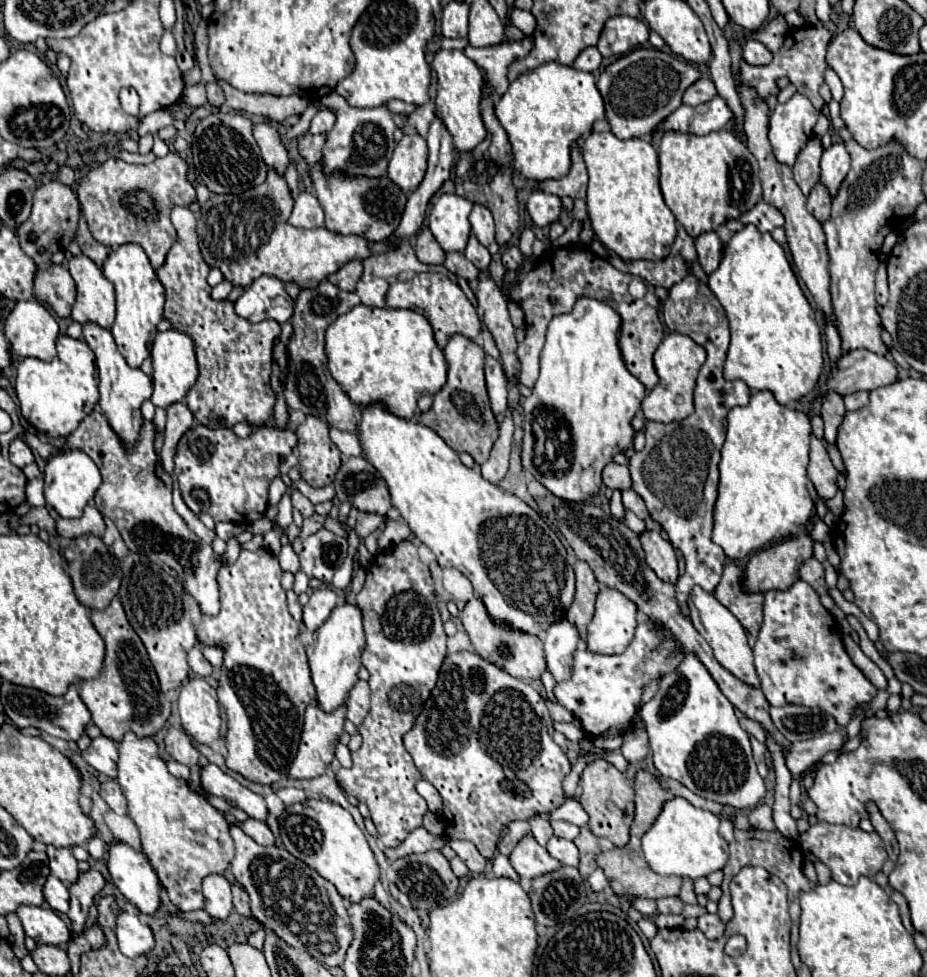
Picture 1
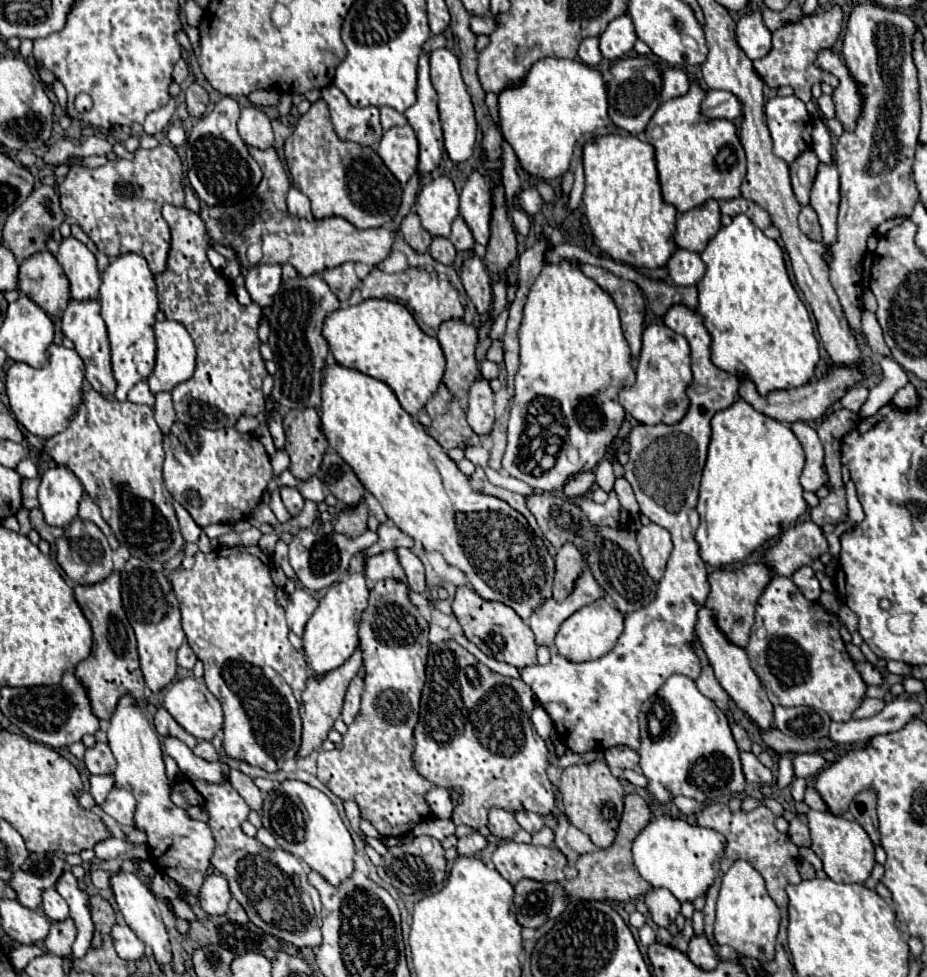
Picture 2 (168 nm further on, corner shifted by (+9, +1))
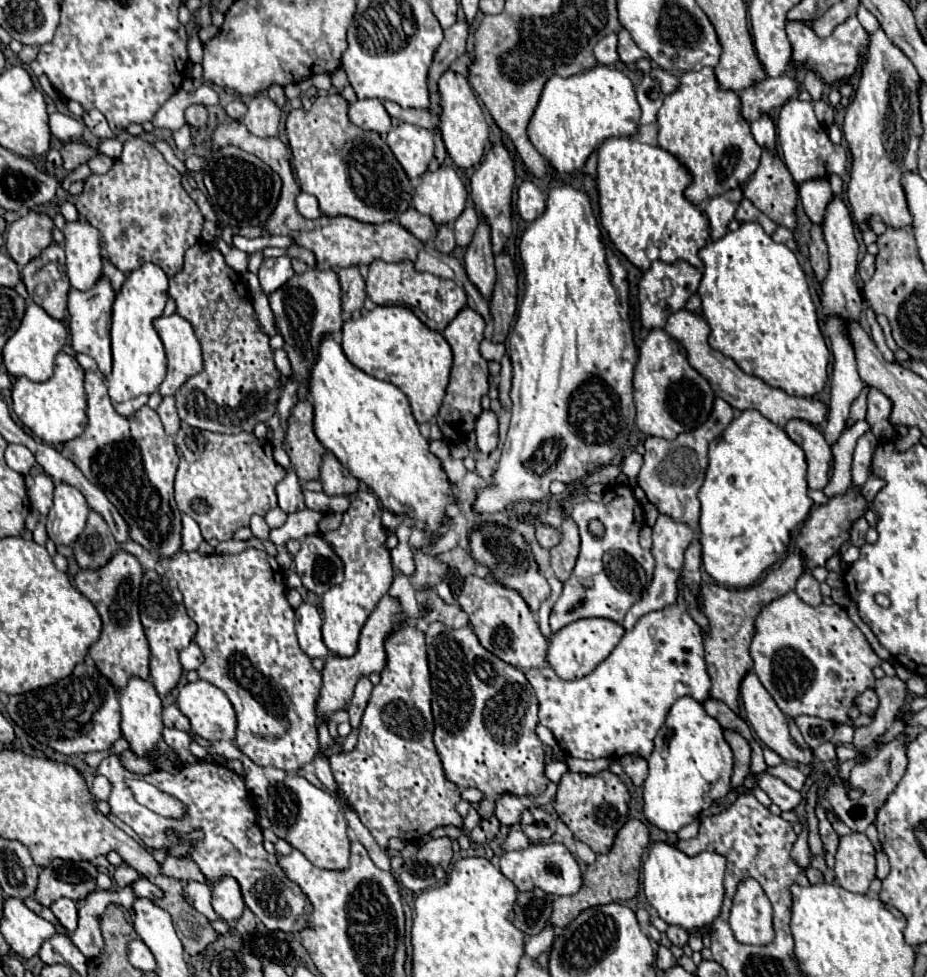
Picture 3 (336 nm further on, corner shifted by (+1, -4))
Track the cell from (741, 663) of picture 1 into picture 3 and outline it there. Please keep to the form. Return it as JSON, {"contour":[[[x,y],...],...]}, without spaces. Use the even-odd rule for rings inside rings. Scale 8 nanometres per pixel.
{"contour":[[[749,671],[743,681],[741,681],[741,699],[743,699],[743,707],[745,707],[745,715],[747,721],[751,723],[753,731],[757,733],[757,737],[775,753],[779,753],[783,759],[787,761],[797,761],[797,763],[807,763],[811,765],[811,749],[801,749],[789,735],[789,721],[787,717],[781,713],[781,709],[777,707],[777,703],[773,703],[773,697],[765,691],[765,687],[761,687],[761,681],[757,679],[757,675],[753,675],[753,671]]]}

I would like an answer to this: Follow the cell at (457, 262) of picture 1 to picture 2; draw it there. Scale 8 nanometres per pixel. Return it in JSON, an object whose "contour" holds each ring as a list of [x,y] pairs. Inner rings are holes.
{"contour":[[[435,236],[433,238],[433,242],[429,246],[429,254],[441,264],[451,264],[455,260],[453,244],[447,238],[443,238],[443,236]]]}

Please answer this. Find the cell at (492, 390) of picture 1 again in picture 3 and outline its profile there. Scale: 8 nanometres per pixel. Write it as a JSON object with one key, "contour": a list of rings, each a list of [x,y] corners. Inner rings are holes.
{"contour":[[[489,409],[483,411],[475,423],[477,447],[483,453],[491,453],[497,447],[497,415]]]}

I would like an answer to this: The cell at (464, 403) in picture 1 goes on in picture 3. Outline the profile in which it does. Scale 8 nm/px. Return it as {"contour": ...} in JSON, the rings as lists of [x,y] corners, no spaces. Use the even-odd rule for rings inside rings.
{"contour":[[[465,307],[443,331],[443,337],[451,345],[453,351],[453,369],[451,369],[451,379],[447,385],[445,399],[439,407],[439,413],[435,415],[439,429],[443,431],[443,437],[451,443],[459,443],[465,439],[469,431],[473,431],[477,415],[481,415],[481,397],[487,393],[489,383],[487,383],[487,361],[483,359],[479,351],[479,343],[483,341],[483,329],[485,321],[479,313],[473,309]]]}

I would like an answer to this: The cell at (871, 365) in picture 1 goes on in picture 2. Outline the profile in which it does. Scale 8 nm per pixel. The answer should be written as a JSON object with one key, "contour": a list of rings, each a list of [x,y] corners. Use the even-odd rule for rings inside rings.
{"contour":[[[835,366],[825,378],[821,380],[811,380],[809,384],[805,386],[799,386],[799,388],[787,388],[787,390],[775,390],[775,392],[769,392],[767,396],[761,396],[753,382],[749,378],[745,378],[743,374],[737,374],[737,380],[739,380],[739,398],[743,398],[747,404],[751,404],[757,412],[773,418],[773,420],[779,420],[783,424],[791,424],[791,422],[797,422],[797,420],[819,420],[825,416],[825,412],[831,408],[831,404],[835,400],[839,400],[845,390],[849,386],[853,386],[857,380],[861,380],[861,374],[859,370],[853,370],[853,368],[847,368],[847,366]]]}

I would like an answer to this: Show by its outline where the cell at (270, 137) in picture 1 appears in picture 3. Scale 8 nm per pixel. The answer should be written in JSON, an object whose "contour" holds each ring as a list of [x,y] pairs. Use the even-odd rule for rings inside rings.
{"contour":[[[263,93],[251,97],[249,111],[243,117],[245,127],[257,137],[277,137],[279,135],[279,107]]]}

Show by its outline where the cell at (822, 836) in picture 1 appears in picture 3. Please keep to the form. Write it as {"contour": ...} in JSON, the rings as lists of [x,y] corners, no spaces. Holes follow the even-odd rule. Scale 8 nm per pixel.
{"contour":[[[865,833],[839,837],[835,853],[835,883],[853,893],[867,893],[875,879],[875,849]]]}

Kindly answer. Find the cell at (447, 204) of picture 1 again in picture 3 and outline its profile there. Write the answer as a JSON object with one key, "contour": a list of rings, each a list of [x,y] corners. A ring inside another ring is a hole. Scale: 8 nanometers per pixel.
{"contour":[[[439,167],[437,171],[427,171],[421,177],[421,185],[415,189],[415,197],[413,197],[415,209],[423,215],[429,215],[437,227],[441,223],[449,223],[449,225],[455,223],[465,209],[465,201],[467,201],[467,189],[451,167]]]}

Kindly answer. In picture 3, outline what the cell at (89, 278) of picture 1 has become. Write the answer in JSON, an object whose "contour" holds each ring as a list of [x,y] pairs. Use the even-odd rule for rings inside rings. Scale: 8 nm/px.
{"contour":[[[85,219],[65,225],[67,273],[73,289],[87,291],[101,279],[101,247],[99,231]]]}

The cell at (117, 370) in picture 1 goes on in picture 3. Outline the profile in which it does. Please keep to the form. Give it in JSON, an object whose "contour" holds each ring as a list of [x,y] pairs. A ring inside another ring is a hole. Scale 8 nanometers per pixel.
{"contour":[[[101,277],[101,281],[89,289],[89,291],[69,291],[69,331],[71,331],[71,345],[77,353],[87,353],[89,357],[95,359],[99,373],[105,377],[111,371],[111,339],[109,339],[109,329],[111,329],[111,305],[115,299],[115,291],[111,289],[111,283]]]}

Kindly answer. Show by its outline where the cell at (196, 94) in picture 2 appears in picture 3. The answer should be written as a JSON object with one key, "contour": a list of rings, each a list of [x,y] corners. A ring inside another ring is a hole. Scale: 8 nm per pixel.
{"contour":[[[189,105],[185,111],[185,121],[191,127],[205,127],[207,119],[209,119],[209,113],[207,113],[207,107],[203,105]]]}

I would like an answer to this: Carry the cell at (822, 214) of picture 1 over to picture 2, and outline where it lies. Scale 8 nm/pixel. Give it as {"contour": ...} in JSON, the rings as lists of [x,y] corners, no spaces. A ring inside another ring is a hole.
{"contour":[[[811,206],[801,208],[801,214],[799,214],[799,228],[801,228],[801,232],[803,232],[807,238],[821,242],[821,226],[819,226],[817,214],[815,214],[815,210],[813,210]]]}

